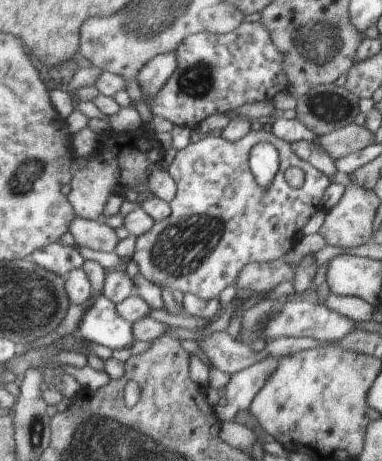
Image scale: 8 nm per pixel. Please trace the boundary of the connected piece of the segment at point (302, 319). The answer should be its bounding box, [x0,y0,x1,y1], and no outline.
[260,297,356,343]

